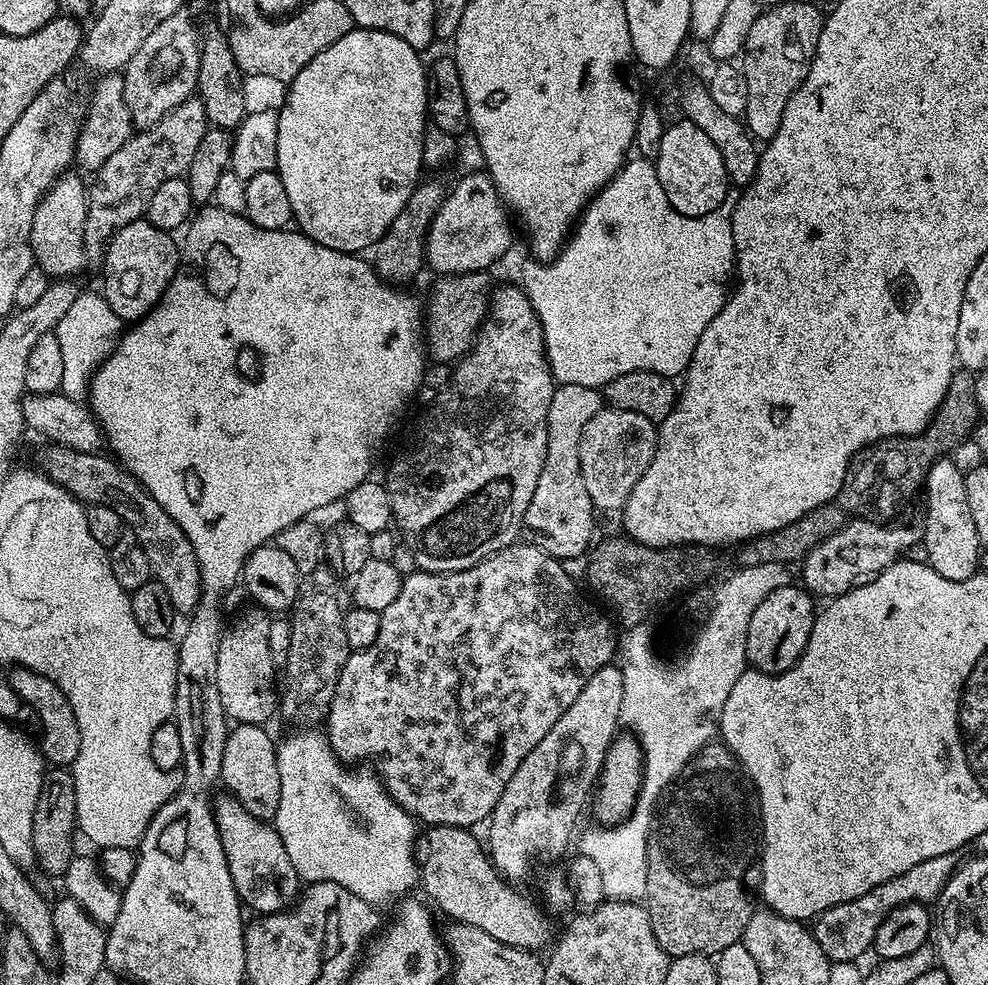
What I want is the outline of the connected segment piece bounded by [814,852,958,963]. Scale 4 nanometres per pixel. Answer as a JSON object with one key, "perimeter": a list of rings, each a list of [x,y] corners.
{"perimeter":[[[957,853],[942,854],[938,858],[926,858],[926,862],[918,862],[910,870],[898,874],[898,878],[890,878],[890,882],[882,882],[882,886],[874,886],[874,890],[866,890],[862,898],[854,898],[850,902],[842,902],[830,910],[826,910],[814,921],[814,935],[818,946],[828,955],[829,961],[859,961],[864,951],[873,947],[878,926],[894,909],[903,904],[931,905],[939,901],[946,882],[958,867]]]}

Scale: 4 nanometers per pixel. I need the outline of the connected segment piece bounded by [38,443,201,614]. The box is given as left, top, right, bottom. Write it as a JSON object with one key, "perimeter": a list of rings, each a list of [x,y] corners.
{"perimeter":[[[49,443],[47,447],[40,456],[39,471],[53,482],[61,484],[75,500],[85,506],[101,504],[118,510],[125,525],[140,539],[140,545],[146,550],[146,558],[150,558],[153,577],[166,586],[170,602],[174,602],[177,613],[195,612],[196,603],[200,601],[200,563],[182,526],[178,526],[178,522],[174,522],[174,518],[170,518],[170,514],[158,506],[156,499],[111,455],[79,452],[54,443]]]}

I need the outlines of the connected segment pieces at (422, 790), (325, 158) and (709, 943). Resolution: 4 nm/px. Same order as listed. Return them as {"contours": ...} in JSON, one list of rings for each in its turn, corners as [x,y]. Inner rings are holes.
{"contours":[[[[517,542],[466,570],[417,570],[403,577],[398,598],[394,598],[394,602],[390,602],[390,606],[380,613],[378,638],[374,638],[374,646],[355,649],[338,676],[337,689],[334,690],[326,719],[326,735],[336,757],[342,762],[376,760],[375,771],[384,788],[392,795],[392,800],[403,806],[421,825],[441,824],[467,829],[476,826],[472,824],[483,825],[491,817],[494,806],[498,806],[498,798],[502,798],[506,782],[510,782],[514,770],[522,766],[522,758],[526,758],[526,754],[530,754],[530,750],[534,750],[534,746],[538,746],[538,742],[550,734],[550,726],[554,726],[554,722],[558,722],[558,718],[570,710],[574,698],[582,694],[582,686],[586,686],[588,679],[599,668],[613,663],[618,652],[618,632],[612,629],[613,621],[599,607],[591,608],[580,597],[571,574],[564,568],[567,567],[552,553],[544,552],[539,543]]],[[[369,28],[352,29],[344,38],[328,46],[311,58],[310,62],[303,66],[301,72],[287,85],[288,97],[284,105],[279,105],[278,111],[278,162],[276,171],[282,178],[282,186],[286,186],[286,194],[290,197],[290,210],[295,227],[304,235],[310,237],[315,244],[326,246],[330,250],[339,252],[351,252],[353,254],[364,254],[371,249],[373,244],[386,234],[390,222],[398,218],[402,206],[410,198],[410,194],[421,179],[420,168],[425,167],[422,158],[422,142],[424,141],[424,129],[428,115],[428,103],[426,102],[426,64],[420,61],[421,53],[411,48],[402,38],[398,38],[389,32],[379,32]]],[[[709,742],[706,747],[692,757],[692,761],[684,767],[678,779],[665,791],[658,801],[658,807],[654,813],[652,830],[648,833],[648,877],[646,878],[646,907],[648,917],[652,923],[654,936],[662,950],[670,958],[678,958],[684,955],[701,954],[705,956],[717,956],[725,949],[733,949],[744,937],[746,922],[750,922],[754,905],[744,889],[744,875],[748,867],[753,867],[754,857],[758,852],[758,808],[754,803],[754,788],[750,783],[740,759],[729,750],[723,742]]]]}

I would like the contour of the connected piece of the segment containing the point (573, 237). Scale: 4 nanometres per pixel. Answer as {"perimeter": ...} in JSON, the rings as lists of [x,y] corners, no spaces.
{"perimeter":[[[629,159],[624,167],[613,176],[605,188],[600,189],[588,202],[574,231],[569,235],[565,245],[555,260],[547,262],[531,262],[521,270],[522,287],[534,306],[534,314],[538,314],[538,322],[544,335],[544,349],[548,355],[548,365],[552,371],[552,379],[557,385],[577,384],[603,389],[614,378],[622,374],[630,374],[638,370],[646,370],[654,374],[662,374],[669,378],[679,377],[687,372],[688,363],[694,354],[694,346],[698,346],[698,338],[702,338],[706,326],[714,322],[714,314],[722,310],[722,306],[730,295],[730,285],[734,280],[734,234],[732,233],[732,208],[725,206],[717,212],[705,216],[687,216],[678,214],[674,206],[666,198],[666,190],[662,190],[662,182],[658,182],[656,165],[651,159]]]}

